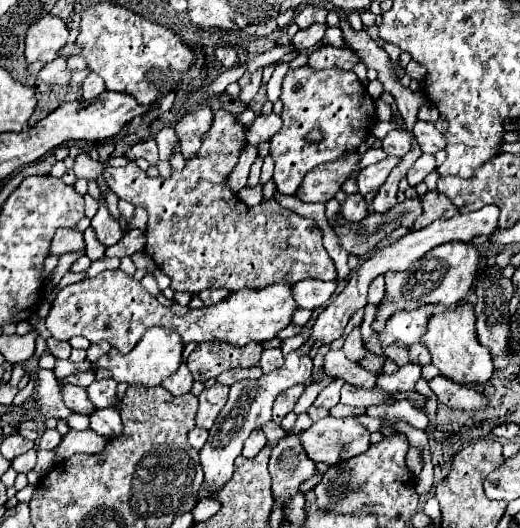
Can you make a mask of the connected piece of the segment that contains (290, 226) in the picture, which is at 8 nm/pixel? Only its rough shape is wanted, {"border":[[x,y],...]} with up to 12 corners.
{"border":[[219,109],[169,179],[103,175],[149,213],[173,291],[337,281],[313,219],[225,181],[247,127]]}

